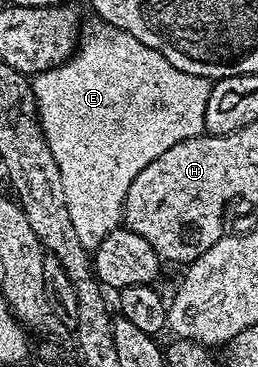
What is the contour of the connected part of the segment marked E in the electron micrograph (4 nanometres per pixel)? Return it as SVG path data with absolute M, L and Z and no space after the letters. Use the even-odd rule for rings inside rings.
M103 21L95 25L97 27L89 35L87 32L83 36L82 46L71 59L66 60L60 67L51 67L48 71L40 72L31 80L32 92L36 98L36 113L40 117L40 128L44 130L44 136L50 145L50 153L54 153L58 173L62 173L62 189L66 193L66 205L70 209L70 225L74 225L74 230L78 232L78 241L82 241L82 245L89 249L96 248L109 233L121 226L126 193L134 177L138 177L138 173L142 173L142 169L146 169L150 161L162 157L162 153L166 153L166 149L172 148L173 145L178 145L178 141L186 141L196 135L205 134L206 101L210 101L212 92L212 83L209 80L194 73L182 73L182 69L174 69L174 65L170 65L170 61L166 61L162 53L142 45L142 41L138 41L130 33L110 27Z

